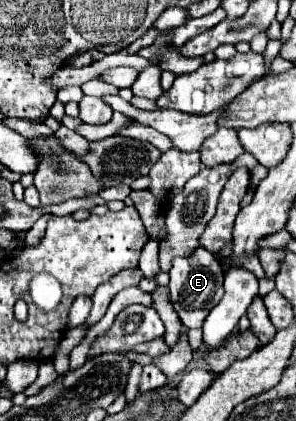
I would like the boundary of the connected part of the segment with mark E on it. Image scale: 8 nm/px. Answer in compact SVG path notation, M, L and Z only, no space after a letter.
M198 246L190 256L182 256L182 258L174 258L172 260L172 268L170 268L170 300L174 304L174 310L178 312L182 324L186 328L200 328L204 318L208 316L210 308L214 308L214 304L218 304L218 300L224 296L224 266L220 264L220 260L210 254L206 248Z

